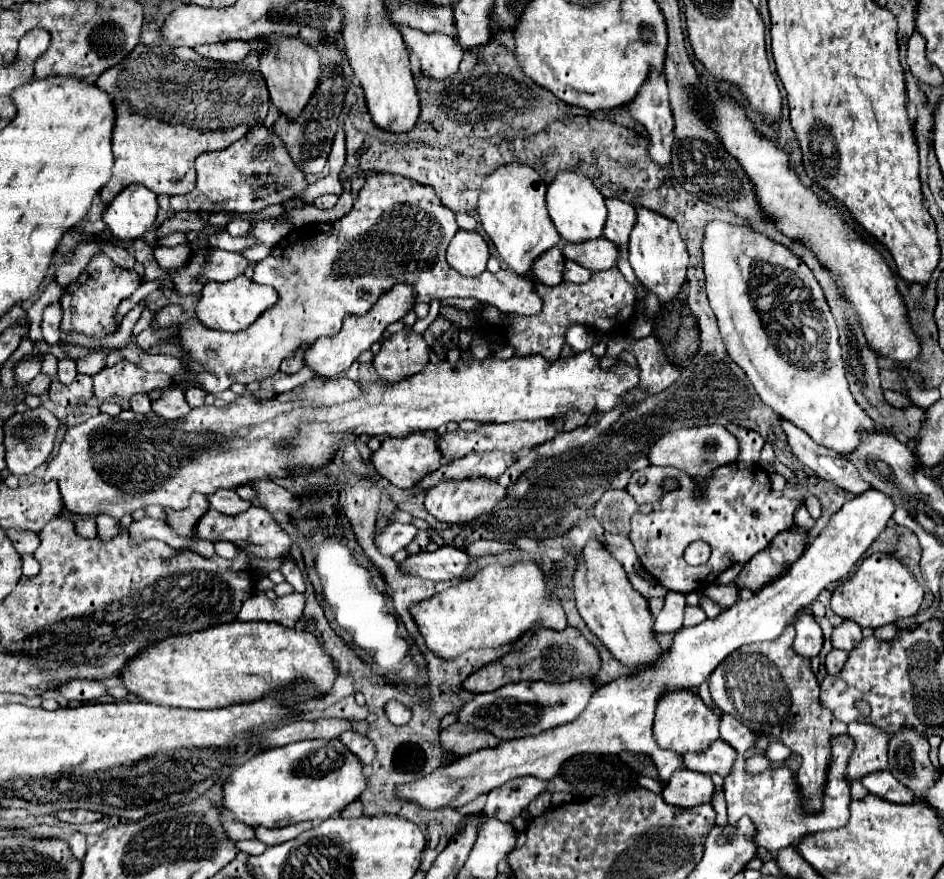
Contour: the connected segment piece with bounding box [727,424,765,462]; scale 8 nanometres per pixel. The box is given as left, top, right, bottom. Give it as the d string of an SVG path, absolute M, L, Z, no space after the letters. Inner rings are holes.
M729 424L727 430L739 440L739 460L743 462L757 462L759 460L759 452L765 444L763 436L757 434L755 430L749 430L749 428L743 428L743 426L735 426L735 424Z

